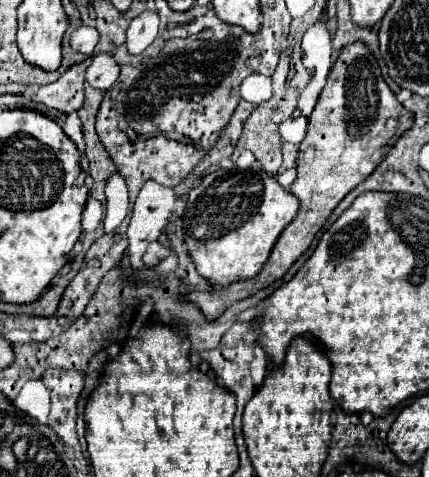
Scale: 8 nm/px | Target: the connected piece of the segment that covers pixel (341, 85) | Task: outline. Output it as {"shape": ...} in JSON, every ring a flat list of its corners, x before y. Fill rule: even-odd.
{"shape":[[355,42,345,46,327,76,327,84,321,90,315,110,309,116,307,134,301,142,297,156,297,178,291,186,291,192,299,198,299,214,295,220,283,230,279,242,275,244,267,266,263,266,261,274,251,280,235,282,225,288,213,288,211,292,189,292,185,296,187,302,193,302,203,316,211,322,217,320,225,308,233,302,243,300,249,294,255,294,269,284,277,282,287,274,287,270,295,264,295,260,311,246,313,238,327,222,329,214,335,206,357,186,361,184,385,158,391,148,413,124,413,112,403,108,391,88,381,78,381,70,373,54,363,46,363,42],[393,118,399,122,397,128,389,130,387,120]]}

